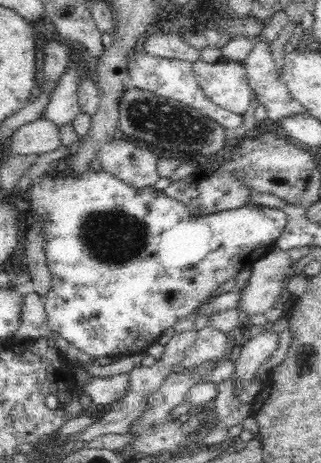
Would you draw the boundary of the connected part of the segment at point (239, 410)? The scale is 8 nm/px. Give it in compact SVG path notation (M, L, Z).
M228 378L218 383L218 395L215 404L216 424L210 432L201 438L194 438L197 444L218 446L224 441L229 429L250 416L251 404L244 404L234 396L232 380Z

